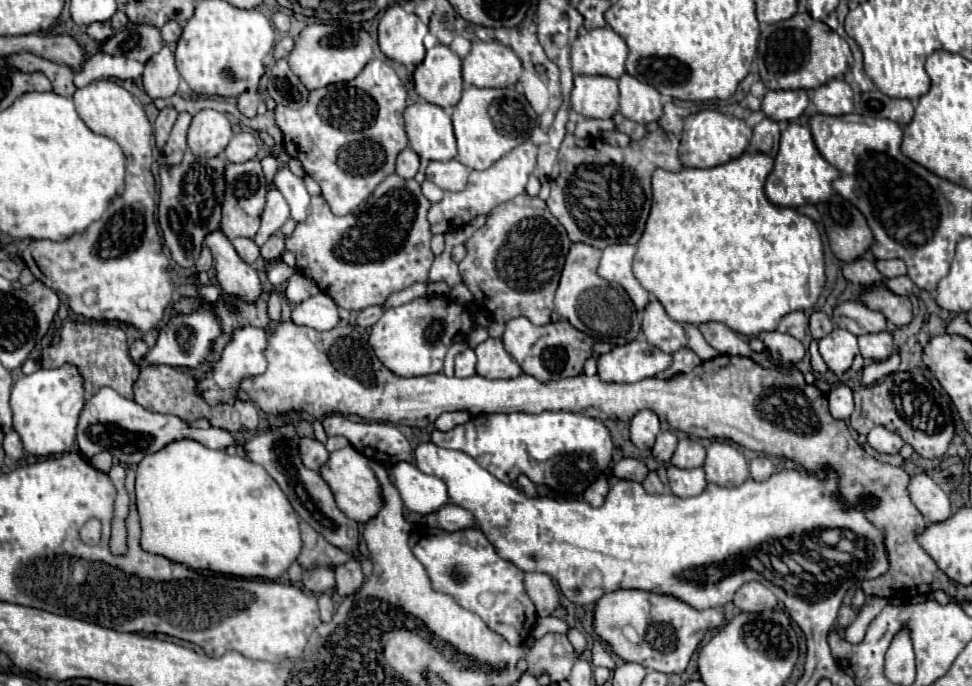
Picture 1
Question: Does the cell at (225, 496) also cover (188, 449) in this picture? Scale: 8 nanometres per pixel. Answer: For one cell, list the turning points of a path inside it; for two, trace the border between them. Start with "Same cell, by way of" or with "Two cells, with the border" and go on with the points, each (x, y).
Same cell, by way of (202, 473)

